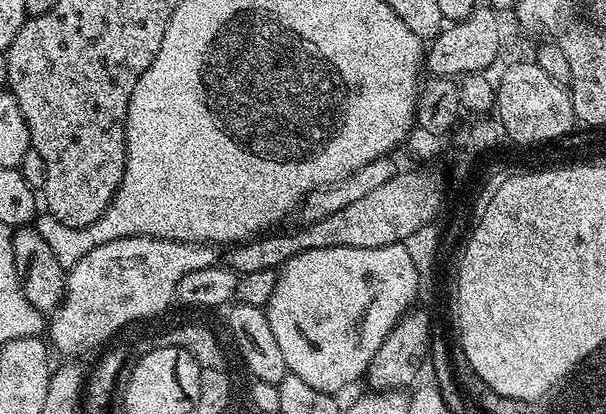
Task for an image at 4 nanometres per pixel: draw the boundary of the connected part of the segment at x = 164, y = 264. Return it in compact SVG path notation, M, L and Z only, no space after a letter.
M125 237L104 243L68 270L62 305L48 321L49 344L62 353L90 349L129 321L154 317L173 306L176 287L188 271L200 271L200 267L212 267L219 261L219 250L209 243L193 245L159 237Z

